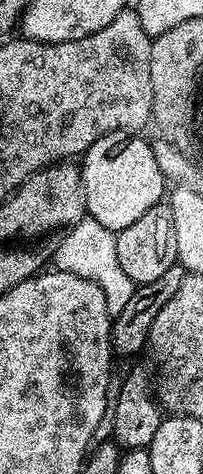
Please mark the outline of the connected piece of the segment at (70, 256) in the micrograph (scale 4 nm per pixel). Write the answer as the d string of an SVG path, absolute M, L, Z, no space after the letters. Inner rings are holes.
M87 217L74 225L72 232L57 245L50 263L55 270L74 273L78 277L86 277L86 281L97 283L106 293L106 309L113 317L122 313L122 308L130 302L130 297L137 289L137 284L132 283L126 273L122 273L122 265L118 265L116 232Z

